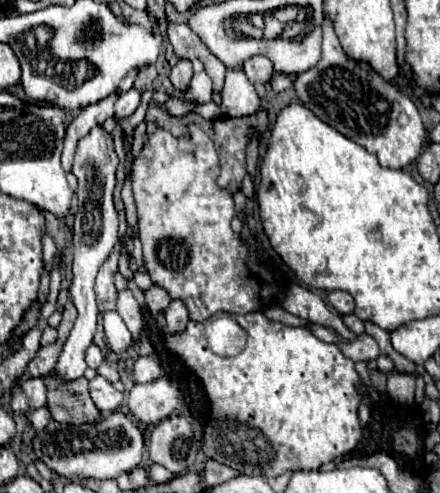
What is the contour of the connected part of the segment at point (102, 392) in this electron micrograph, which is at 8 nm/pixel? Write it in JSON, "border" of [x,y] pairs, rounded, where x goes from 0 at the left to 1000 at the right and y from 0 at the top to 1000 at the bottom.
{"border":[[[218,763],[205,771],[205,795],[209,795],[209,811],[218,815],[218,824],[227,828],[227,836],[255,836],[264,832],[277,811],[282,811],[282,799],[268,795],[241,767],[232,763]]]}

